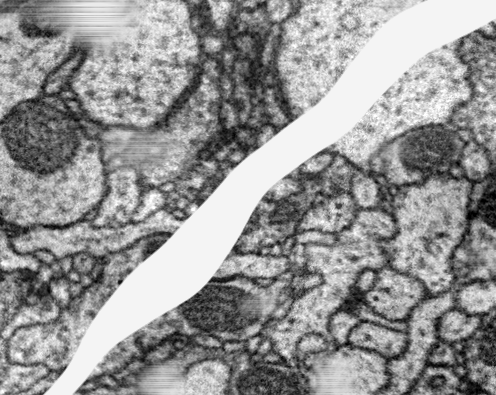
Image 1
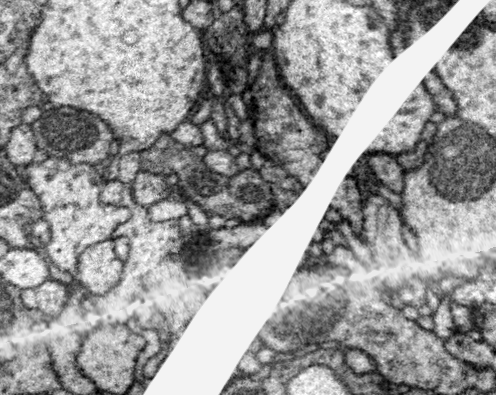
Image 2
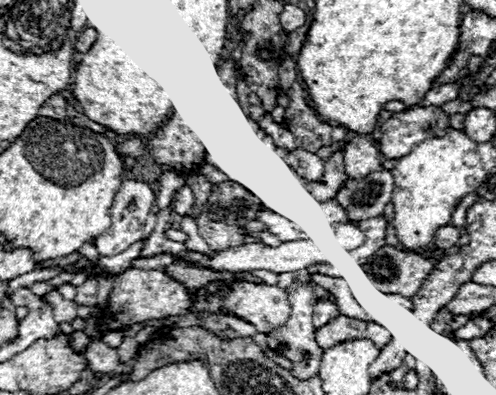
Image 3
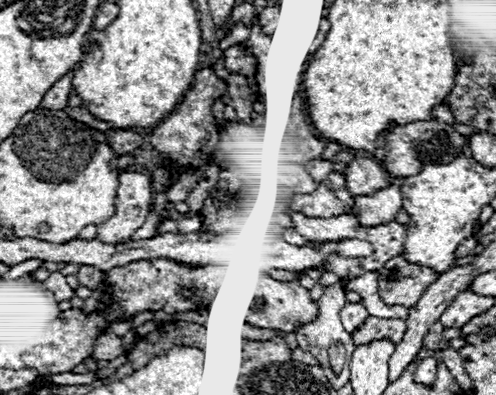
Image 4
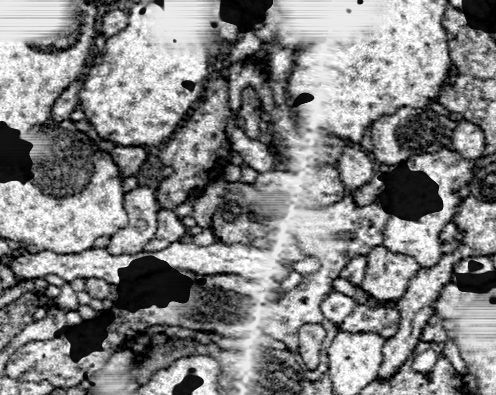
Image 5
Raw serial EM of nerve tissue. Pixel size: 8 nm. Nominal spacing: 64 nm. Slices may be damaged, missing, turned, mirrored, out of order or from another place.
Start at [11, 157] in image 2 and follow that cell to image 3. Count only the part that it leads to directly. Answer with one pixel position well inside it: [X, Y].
[480, 125]

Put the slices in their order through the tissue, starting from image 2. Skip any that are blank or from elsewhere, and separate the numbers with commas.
2, 1, 5, 4, 3

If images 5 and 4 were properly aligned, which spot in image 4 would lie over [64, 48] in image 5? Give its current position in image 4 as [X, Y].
[58, 37]

